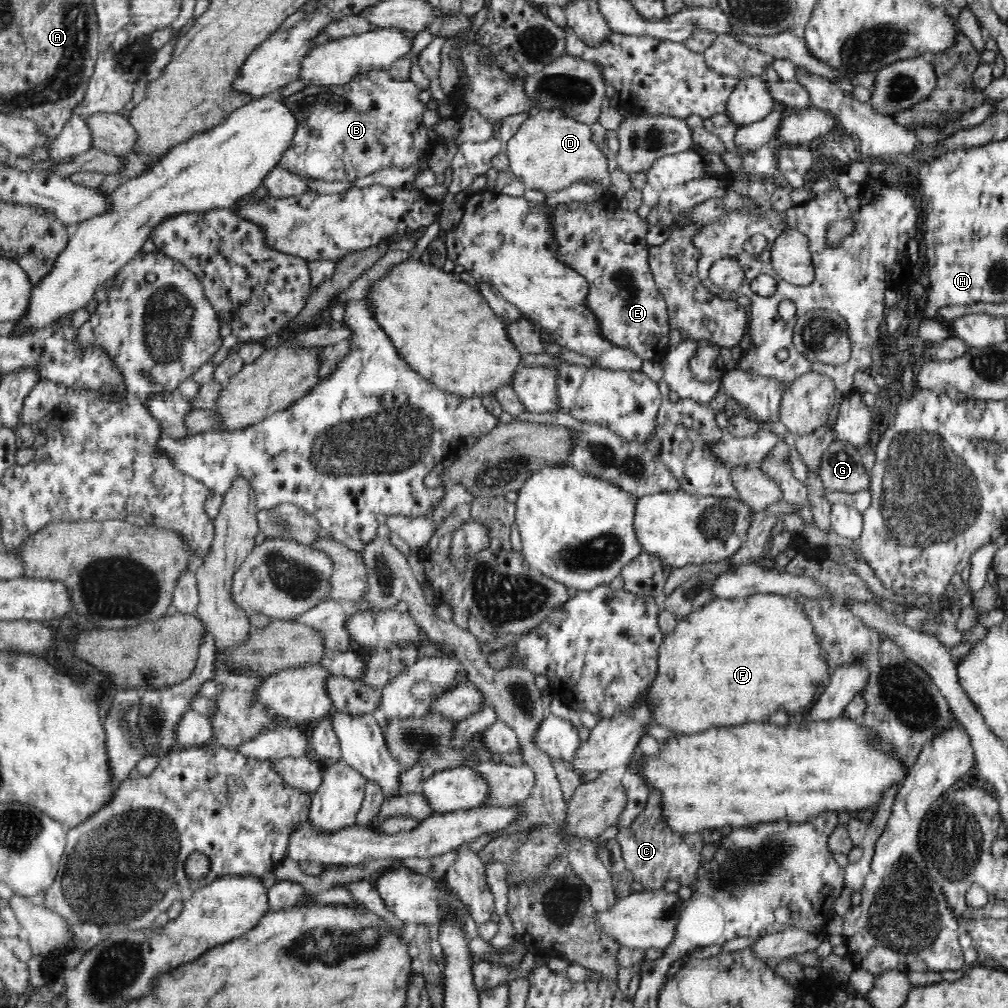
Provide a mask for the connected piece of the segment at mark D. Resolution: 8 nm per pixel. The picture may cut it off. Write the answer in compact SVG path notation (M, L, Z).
M558 109L535 110L504 143L510 160L509 170L525 188L532 190L552 192L578 183L610 189L607 158L598 143L591 140L592 136L590 126L568 118Z

